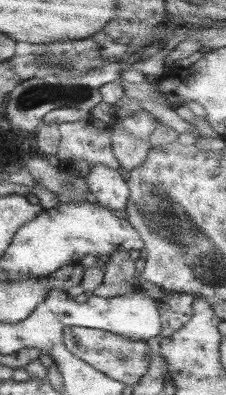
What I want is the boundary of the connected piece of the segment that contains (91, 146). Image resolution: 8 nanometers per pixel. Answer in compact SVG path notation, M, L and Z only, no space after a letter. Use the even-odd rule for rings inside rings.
M85 114L74 123L58 124L59 142L55 156L60 164L58 167L63 169L76 178L85 178L93 165L104 165L110 169L120 170L116 158L111 152L111 130L110 125L99 122L90 115Z

